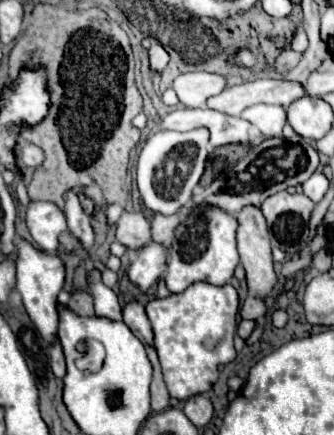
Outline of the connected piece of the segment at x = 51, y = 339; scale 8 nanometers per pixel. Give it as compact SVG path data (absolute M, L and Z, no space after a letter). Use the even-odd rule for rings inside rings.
M25 240L19 242L17 254L19 254L19 258L17 258L17 290L23 298L23 306L29 314L29 318L33 320L35 328L43 336L43 340L47 344L55 344L57 342L57 322L59 322L57 294L63 288L65 266L57 256L47 254L47 252L39 252Z

